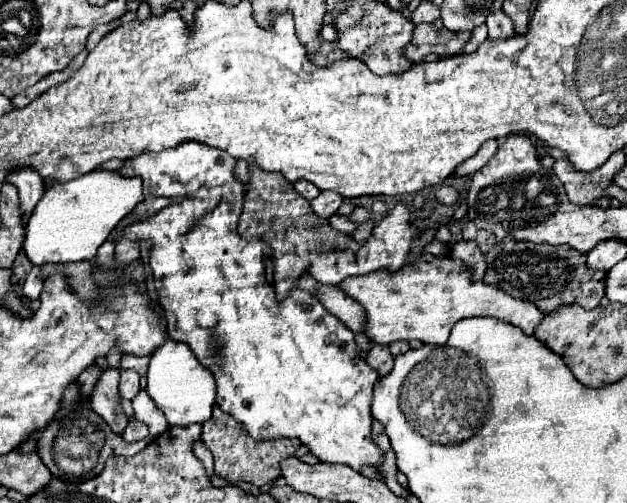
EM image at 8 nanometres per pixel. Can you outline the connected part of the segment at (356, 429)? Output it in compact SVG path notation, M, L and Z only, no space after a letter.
M189 141L189 143L183 143L175 149L165 149L161 153L143 153L135 159L129 159L125 163L123 169L119 169L119 173L123 175L133 175L133 177L141 177L143 179L143 191L145 195L155 195L155 197L169 197L173 201L179 201L179 199L185 199L185 197L199 197L201 191L205 189L211 189L215 185L223 185L223 199L221 203L211 211L207 213L203 219L201 219L201 225L193 227L187 235L185 235L185 241L179 243L179 253L173 251L173 253L161 253L157 247L151 247L149 251L149 263L151 263L151 269L153 269L153 275L155 275L155 291L157 291L157 303L161 305L161 309L165 311L165 317L167 317L167 331L169 331L169 337L175 339L175 341L185 341L191 351L195 353L197 361L201 365L207 365L209 371L213 373L215 377L215 383L217 383L217 405L233 415L237 421L241 421L245 425L245 429L249 431L249 435L253 439L275 439L275 437L299 437L299 441L303 445L309 447L309 451L321 461L321 463L345 463L349 465L351 469L355 471L361 471L363 467L375 467L379 463L383 463L383 453L377 449L377 445L373 443L371 439L371 423L373 423L373 417L371 417L371 391L373 391L373 385L377 383L379 379L379 373L375 369L371 369L365 361L353 361L353 357L357 355L357 345L355 345L355 339L353 339L353 333L337 319L333 317L321 303L317 297L313 297L311 293L307 291L301 291L301 289L293 289L291 295L283 301L283 303L277 303L275 299L275 291L273 287L265 281L265 265L263 265L263 257L261 257L261 251L263 251L263 243L253 237L251 241L243 239L239 233L237 233L237 221L239 221L239 215L241 215L241 209L243 209L243 185L235 179L233 175L233 167L235 167L235 161L233 157L229 157L229 153L221 151L221 149L215 149L215 147L209 147L209 145L201 145L201 143L195 143L195 141Z

